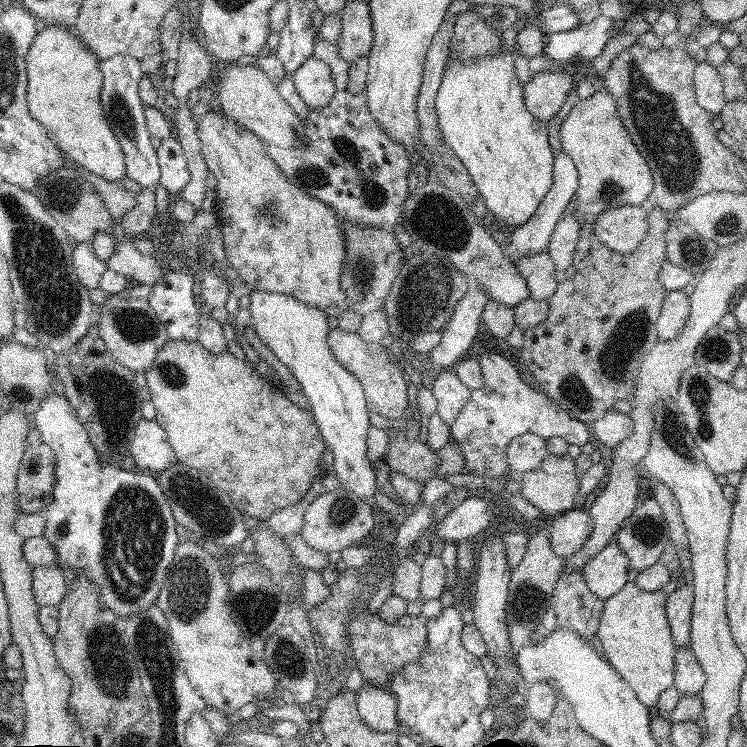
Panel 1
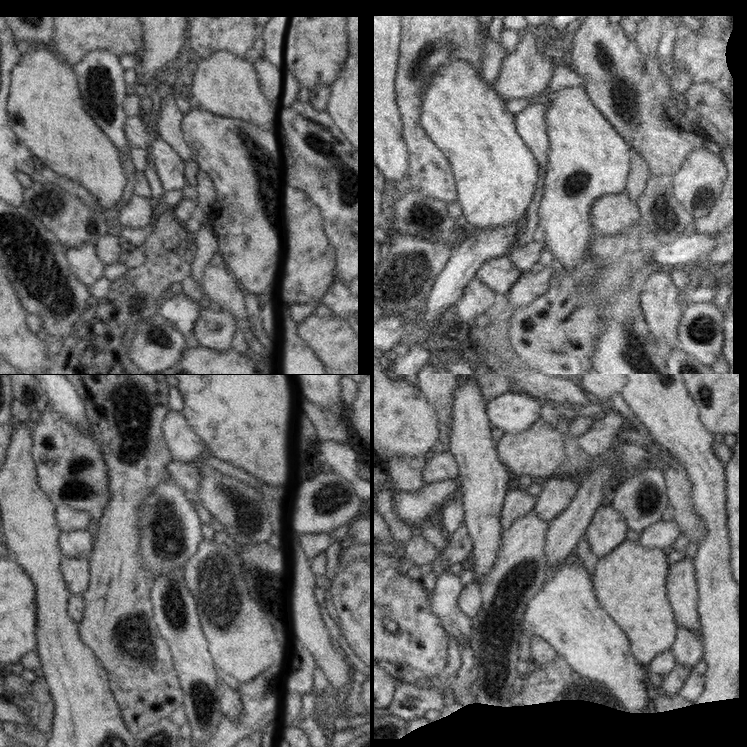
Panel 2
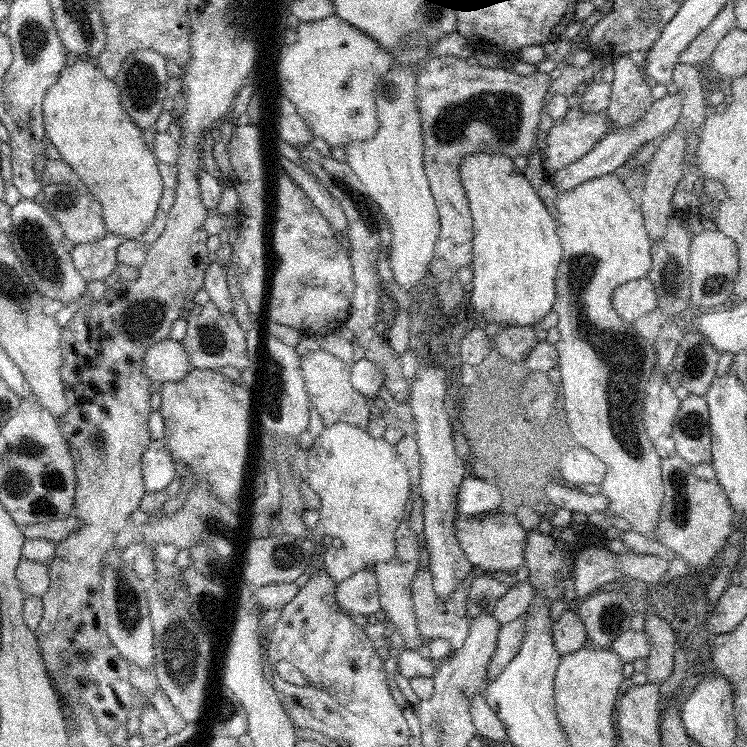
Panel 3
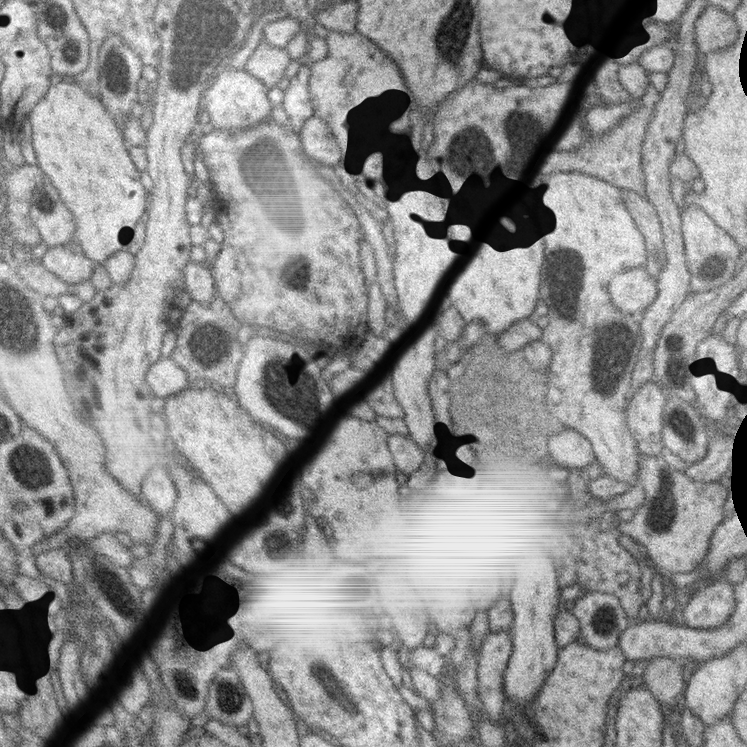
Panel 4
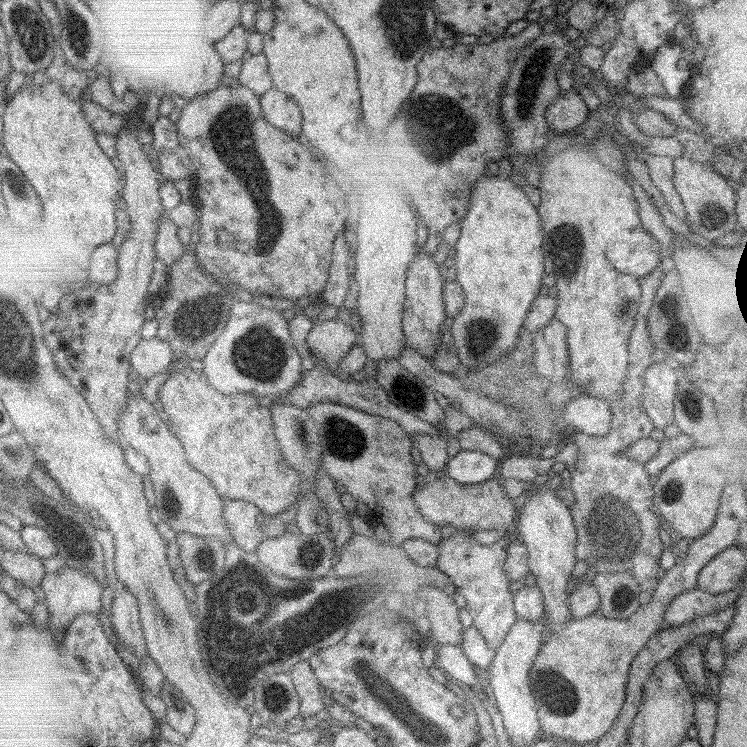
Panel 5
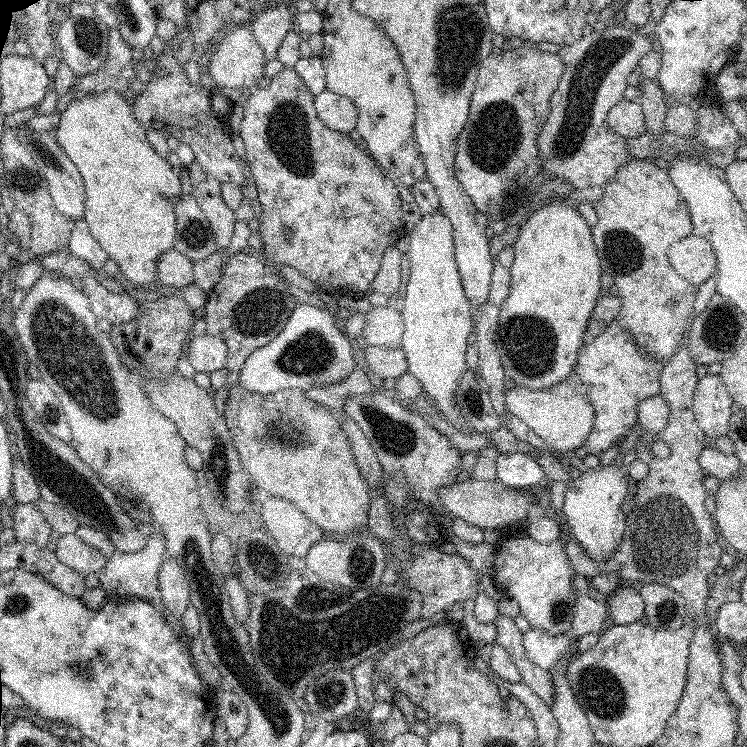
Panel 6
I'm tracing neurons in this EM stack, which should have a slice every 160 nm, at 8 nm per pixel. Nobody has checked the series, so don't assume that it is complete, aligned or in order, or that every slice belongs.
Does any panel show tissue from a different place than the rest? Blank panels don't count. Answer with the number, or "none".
none

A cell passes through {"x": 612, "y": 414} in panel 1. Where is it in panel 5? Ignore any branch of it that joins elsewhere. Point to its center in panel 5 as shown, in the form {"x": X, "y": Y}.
{"x": 592, "y": 416}

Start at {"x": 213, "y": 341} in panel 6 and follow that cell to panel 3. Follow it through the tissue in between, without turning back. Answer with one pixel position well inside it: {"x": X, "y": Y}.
{"x": 167, "y": 362}

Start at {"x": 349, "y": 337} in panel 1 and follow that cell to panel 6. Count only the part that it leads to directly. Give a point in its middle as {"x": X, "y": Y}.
{"x": 384, "y": 327}

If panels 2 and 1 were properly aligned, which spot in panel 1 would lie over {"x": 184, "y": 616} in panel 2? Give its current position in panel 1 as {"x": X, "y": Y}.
{"x": 153, "y": 623}

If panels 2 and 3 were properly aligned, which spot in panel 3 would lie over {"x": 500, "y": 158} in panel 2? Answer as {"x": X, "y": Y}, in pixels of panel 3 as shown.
{"x": 522, "y": 226}

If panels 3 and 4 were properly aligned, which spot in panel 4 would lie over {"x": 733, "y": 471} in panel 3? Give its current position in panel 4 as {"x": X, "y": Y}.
{"x": 723, "y": 461}

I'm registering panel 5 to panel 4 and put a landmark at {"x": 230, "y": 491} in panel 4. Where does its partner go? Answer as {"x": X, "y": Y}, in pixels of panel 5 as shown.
{"x": 204, "y": 459}

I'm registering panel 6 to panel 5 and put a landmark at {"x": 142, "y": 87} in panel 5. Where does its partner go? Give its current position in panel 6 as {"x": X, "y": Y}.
{"x": 199, "y": 89}

